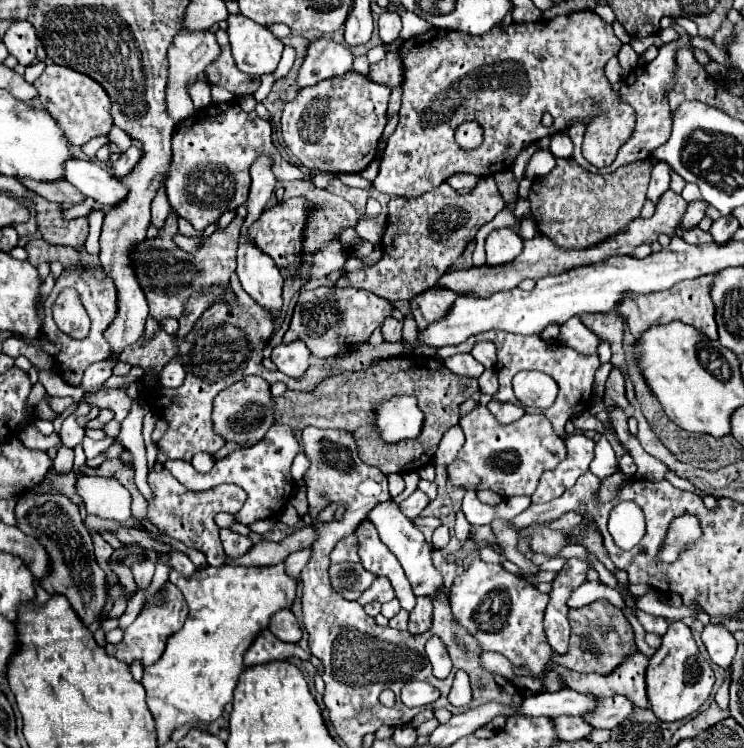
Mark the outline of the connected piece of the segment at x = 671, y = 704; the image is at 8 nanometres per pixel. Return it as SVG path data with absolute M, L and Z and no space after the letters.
M669 622L669 630L661 636L661 646L649 660L647 668L647 696L655 716L663 722L673 722L691 716L709 698L713 682L715 674L709 662L699 656L699 648L693 640L691 628L683 622Z

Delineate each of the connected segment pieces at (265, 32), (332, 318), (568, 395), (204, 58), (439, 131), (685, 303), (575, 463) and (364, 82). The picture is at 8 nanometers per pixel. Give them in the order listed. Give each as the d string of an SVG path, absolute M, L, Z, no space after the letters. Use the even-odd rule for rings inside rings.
M229 14L227 24L229 44L237 68L255 76L275 72L283 52L281 40L269 28L243 14Z
M319 288L317 298L309 302L307 294L299 298L291 326L285 332L283 340L293 342L293 340L303 340L307 348L311 350L313 356L317 358L329 358L337 354L339 344L359 344L367 342L371 332L391 314L391 302L383 300L369 290L355 290L355 288ZM325 290L325 292L323 292Z
M491 330L491 332L485 332L485 334L479 334L479 336L471 336L467 342L463 344L457 344L457 346L441 346L437 348L437 356L439 358L451 358L455 354L461 354L461 352L471 352L475 342L479 340L491 340L495 342L497 346L497 374L499 374L499 390L497 394L493 394L493 400L499 400L499 402L511 402L511 404L519 404L521 402L515 398L513 394L513 388L511 388L511 378L521 372L521 370L539 370L539 372L545 372L549 374L557 384L559 384L559 394L557 394L557 400L553 402L551 408L547 410L541 410L541 408L525 408L525 412L543 412L551 424L553 424L553 430L561 436L565 432L565 424L575 418L577 414L589 410L591 406L591 392L593 392L593 376L597 372L597 368L601 366L599 358L593 354L593 356L583 356L583 354L577 354L573 348L569 346L563 346L559 342L545 342L539 334L535 336L519 336L519 334L511 334L511 332L501 332L501 330Z
M181 30L167 52L167 60L169 60L169 76L167 76L167 114L169 118L179 124L183 120L187 120L195 108L189 96L189 86L197 80L197 76L205 70L205 66L209 66L215 58L219 58L221 48L215 40L215 34L209 30L197 30L195 34L187 34L187 30Z
M585 10L585 12L573 12L573 14L567 14L567 16L557 16L553 20L539 20L539 22L531 22L531 24L511 24L507 28L501 28L501 26L495 26L493 30L489 30L487 34L483 36L471 36L467 32L453 32L453 30L441 30L441 28L431 28L427 30L425 34L419 34L419 36L413 36L409 40L403 42L403 46L399 48L399 56L403 60L403 68L405 68L405 74L403 74L403 102L401 102L401 110L399 110L399 126L397 130L389 136L387 140L387 148L383 152L383 160L381 160L381 170L377 174L377 178L373 180L373 186L379 190L379 192L385 192L385 194L391 194L391 196L405 196L405 198L411 198L411 196L423 196L425 192L437 188L447 176L451 174L457 174L457 172L469 172L469 174L475 174L475 176L491 176L495 172L503 172L503 170L511 170L513 166L513 160L515 156L525 150L529 144L537 142L539 138L543 136L553 136L557 134L559 130L565 130L567 126L573 126L573 124L579 124L579 122L585 122L587 124L587 130L585 130L584 143L582 144L583 156L593 164L593 166L609 166L613 160L615 160L615 154L619 150L619 146L631 136L633 132L633 126L635 126L635 110L631 110L631 106L627 106L627 102L623 102L623 98L619 98L619 92L615 92L603 72L605 64L609 58L617 56L621 48L621 40L615 36L613 28L603 22L603 18L591 10ZM603 110L601 116L595 116L595 112ZM543 112L549 112L553 116L553 124L549 128L543 128L541 126L541 114ZM465 120L477 120L483 130L485 130L485 140L483 144L477 148L477 150L461 150L453 138L455 134L455 128L465 122Z
M707 274L707 276L699 276L695 280L683 280L665 292L631 294L631 296L623 298L623 302L619 302L615 312L623 316L623 320L627 322L627 326L635 338L639 338L639 334L645 332L651 324L681 320L685 324L695 326L711 340L715 340L717 338L717 322L715 322L715 304L711 302L711 282L713 280L715 280L715 274Z
M573 434L565 440L567 458L553 470L547 470L535 494L531 496L533 502L549 502L569 490L581 474L587 472L591 460L595 458L595 442L585 434Z
M359 72L317 82L299 90L293 102L285 104L281 116L281 132L285 146L297 156L307 170L329 170L335 174L365 170L375 154L377 142L385 128L385 112L391 90L379 82L371 82Z

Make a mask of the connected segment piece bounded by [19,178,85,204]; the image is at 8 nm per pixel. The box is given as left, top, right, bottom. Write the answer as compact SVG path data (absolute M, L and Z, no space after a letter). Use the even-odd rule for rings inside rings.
M19 178L19 182L25 188L33 190L35 194L47 198L49 202L79 204L79 202L85 200L85 196L75 186L71 186L67 180L59 180L59 182L35 182L35 180L29 180L29 178Z

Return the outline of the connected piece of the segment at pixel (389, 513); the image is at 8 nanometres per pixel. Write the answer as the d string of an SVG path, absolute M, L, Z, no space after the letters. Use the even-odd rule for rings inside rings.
M387 500L387 502L379 502L379 506L375 506L375 510L371 510L371 514L367 516L375 528L379 530L379 536L383 540L383 544L389 546L389 550L399 558L411 586L413 586L413 592L415 596L429 596L433 598L437 594L437 588L443 586L443 578L441 574L435 570L433 562L431 562L431 546L425 542L423 534L415 528L415 524L401 514L399 510L399 504L393 502L393 500Z

